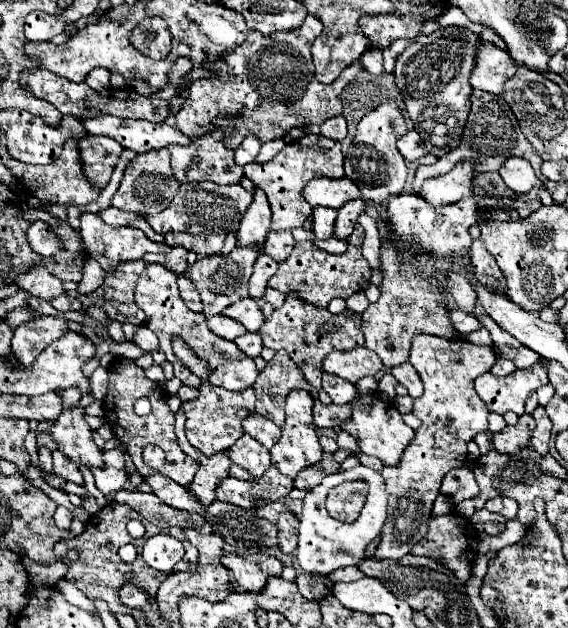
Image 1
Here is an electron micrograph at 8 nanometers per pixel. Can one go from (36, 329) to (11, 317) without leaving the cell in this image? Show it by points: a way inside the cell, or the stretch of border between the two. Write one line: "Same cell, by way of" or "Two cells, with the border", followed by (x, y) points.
Two cells, with the border (15, 329), (18, 328), (20, 324), (24, 324), (24, 322), (30, 322), (30, 320), (35, 320), (42, 317)

